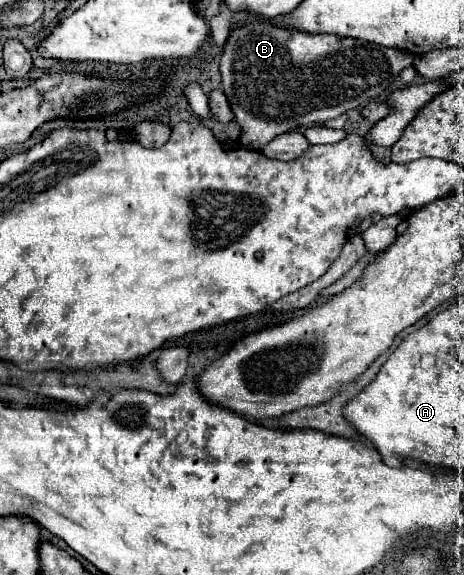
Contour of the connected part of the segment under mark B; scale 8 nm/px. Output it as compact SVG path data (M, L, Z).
M252 23L230 33L222 53L220 73L224 95L228 97L234 117L242 127L242 145L246 149L262 149L280 133L294 131L300 125L336 119L354 107L362 107L368 101L386 95L396 85L398 73L404 67L410 67L412 61L414 57L400 49L388 49L368 41L344 39L328 33L306 35L302 31L270 27L268 23Z

